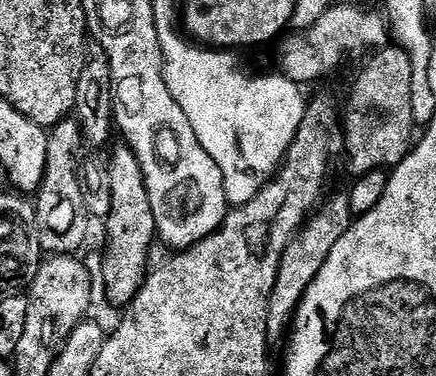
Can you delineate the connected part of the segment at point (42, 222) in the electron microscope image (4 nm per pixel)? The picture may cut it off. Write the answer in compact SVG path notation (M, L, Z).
M68 117L50 128L47 137L47 160L45 177L38 191L34 192L35 230L39 233L39 244L47 253L75 253L87 239L88 216L83 210L83 194L79 184L79 150L84 149L82 130L74 118Z

